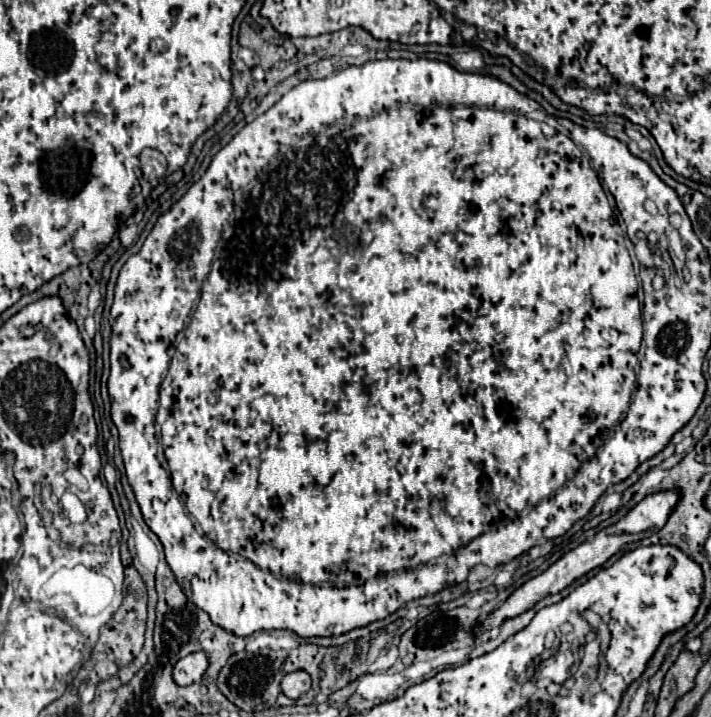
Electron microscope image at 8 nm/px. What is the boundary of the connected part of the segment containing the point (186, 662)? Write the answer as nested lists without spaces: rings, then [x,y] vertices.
[[[204,652],[191,653],[175,664],[173,674],[171,674],[173,682],[179,686],[189,686],[193,682],[201,682],[207,666],[209,666],[209,662],[207,662],[207,655]]]

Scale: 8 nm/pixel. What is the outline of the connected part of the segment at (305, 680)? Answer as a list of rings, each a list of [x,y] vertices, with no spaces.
[[[295,670],[283,676],[281,690],[285,696],[297,700],[301,694],[305,694],[311,688],[311,676],[305,670]]]

